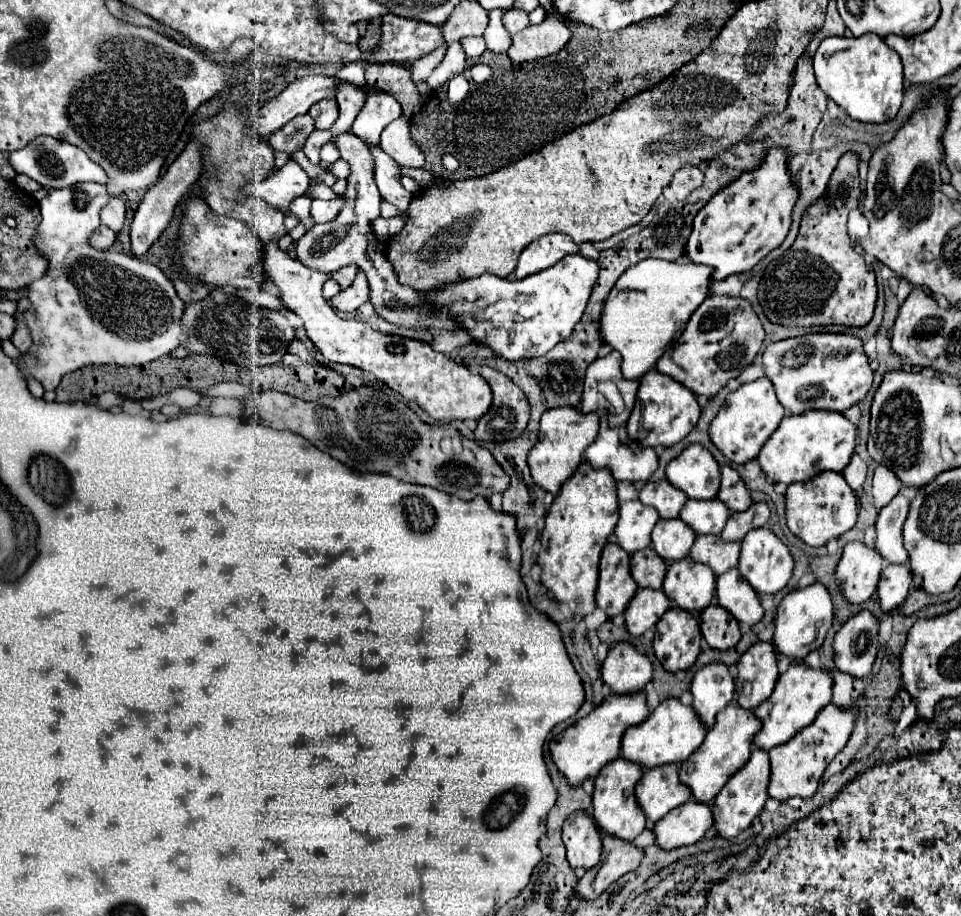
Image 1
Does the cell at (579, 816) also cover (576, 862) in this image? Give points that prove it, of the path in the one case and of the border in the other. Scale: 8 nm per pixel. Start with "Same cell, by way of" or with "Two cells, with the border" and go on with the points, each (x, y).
Same cell, by way of (582, 832)

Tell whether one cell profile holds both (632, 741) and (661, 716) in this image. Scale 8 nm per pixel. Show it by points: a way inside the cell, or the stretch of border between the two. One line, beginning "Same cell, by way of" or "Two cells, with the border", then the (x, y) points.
Same cell, by way of (639, 739), (658, 738)

